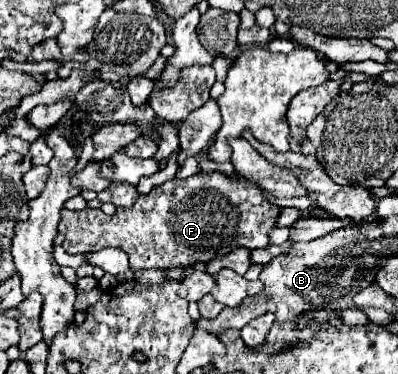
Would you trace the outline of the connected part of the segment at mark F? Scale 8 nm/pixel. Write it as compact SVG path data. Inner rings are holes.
M194 174L186 180L168 180L162 186L152 188L148 194L140 194L134 206L120 208L114 216L104 214L102 210L84 208L84 210L62 210L62 220L58 232L64 234L62 248L68 254L78 252L96 252L103 248L120 248L130 256L132 272L142 268L174 268L188 266L196 262L210 262L212 258L224 256L236 248L266 248L270 244L270 232L276 228L280 216L280 206L266 200L264 190L250 180L232 180L226 174Z

